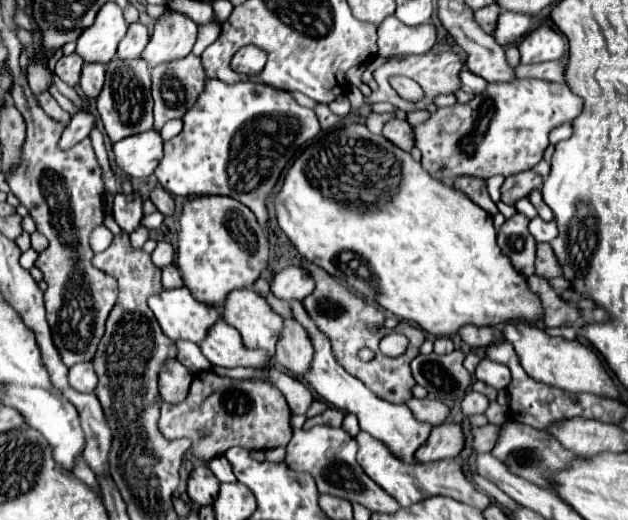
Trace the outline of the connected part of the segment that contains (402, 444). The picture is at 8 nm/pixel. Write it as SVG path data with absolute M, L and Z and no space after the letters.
M300 301L292 303L292 311L294 311L294 319L308 331L308 335L312 335L312 343L314 343L312 375L308 375L310 387L328 405L332 405L332 407L336 407L336 409L340 409L344 413L354 413L358 417L358 421L360 421L360 429L364 429L372 437L380 439L396 457L400 457L400 461L414 463L414 451L428 439L428 435L432 431L432 425L418 421L406 405L388 403L388 401L372 395L372 391L360 379L356 379L354 375L350 375L344 367L340 367L336 363L328 339L324 335L320 335L320 331L316 331L316 325L312 323L312 319L308 319L308 313L304 311L304 307L302 307Z

